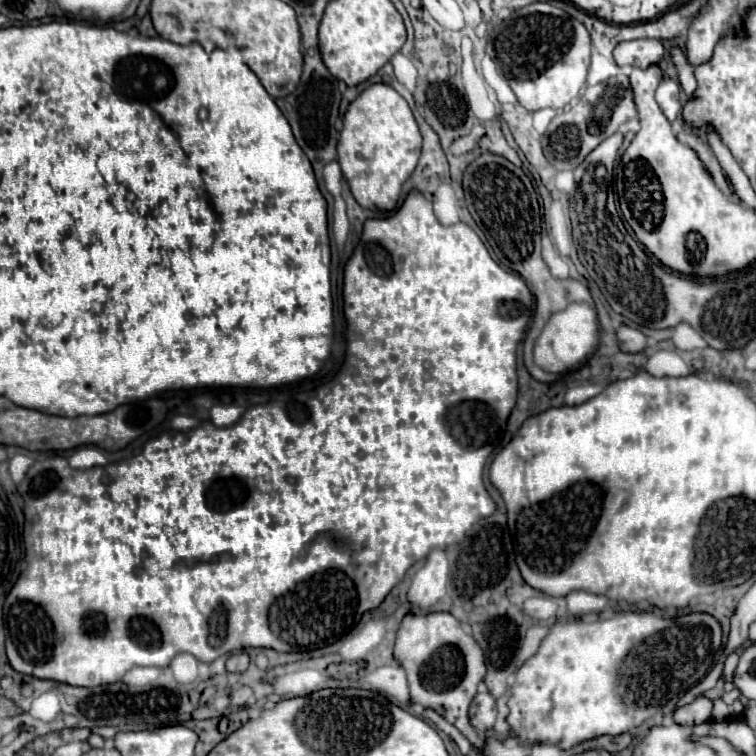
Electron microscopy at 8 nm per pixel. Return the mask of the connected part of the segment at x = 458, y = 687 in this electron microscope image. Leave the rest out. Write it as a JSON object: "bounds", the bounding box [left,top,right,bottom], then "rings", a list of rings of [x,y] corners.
{"bounds":[395,612,487,750],"rings":[[[449,612],[405,616],[395,640],[395,660],[407,672],[411,702],[435,710],[449,724],[453,724],[475,748],[483,750],[485,740],[481,740],[481,734],[469,724],[467,710],[487,668],[479,644],[463,630],[459,620]]]}

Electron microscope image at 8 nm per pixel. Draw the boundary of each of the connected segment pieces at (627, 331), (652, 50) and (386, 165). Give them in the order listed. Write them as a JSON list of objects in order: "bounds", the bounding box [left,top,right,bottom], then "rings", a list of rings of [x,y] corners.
[{"bounds":[617,326,647,354],"rings":[[[621,326],[617,330],[617,338],[619,338],[619,346],[623,352],[629,352],[629,354],[637,354],[641,350],[645,350],[647,346],[647,338],[643,332],[635,330],[635,328],[629,328],[629,326]]]},{"bounds":[613,38,665,68],"rings":[[[651,38],[619,42],[613,50],[617,66],[637,66],[637,68],[647,68],[649,64],[659,62],[663,54],[665,54],[663,44]]]},{"bounds":[337,84,421,212],"rings":[[[373,84],[351,102],[337,144],[339,164],[355,200],[373,212],[391,212],[397,206],[403,182],[413,174],[421,154],[421,132],[405,102],[389,84]]]}]

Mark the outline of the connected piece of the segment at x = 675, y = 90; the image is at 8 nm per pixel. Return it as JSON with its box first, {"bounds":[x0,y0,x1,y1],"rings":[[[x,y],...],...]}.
{"bounds":[655,80,681,122],"rings":[[[663,80],[657,88],[657,94],[655,94],[655,100],[659,104],[659,108],[663,110],[663,114],[669,118],[669,122],[673,122],[679,112],[681,112],[681,98],[679,98],[679,84],[673,82],[673,80]]]}

